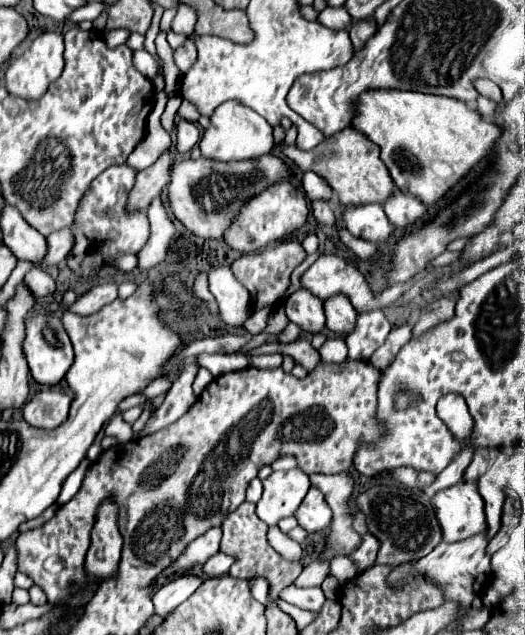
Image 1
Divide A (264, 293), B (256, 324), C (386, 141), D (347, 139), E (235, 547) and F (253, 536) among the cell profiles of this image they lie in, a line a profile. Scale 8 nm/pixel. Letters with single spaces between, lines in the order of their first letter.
A
B
C
D
E F

